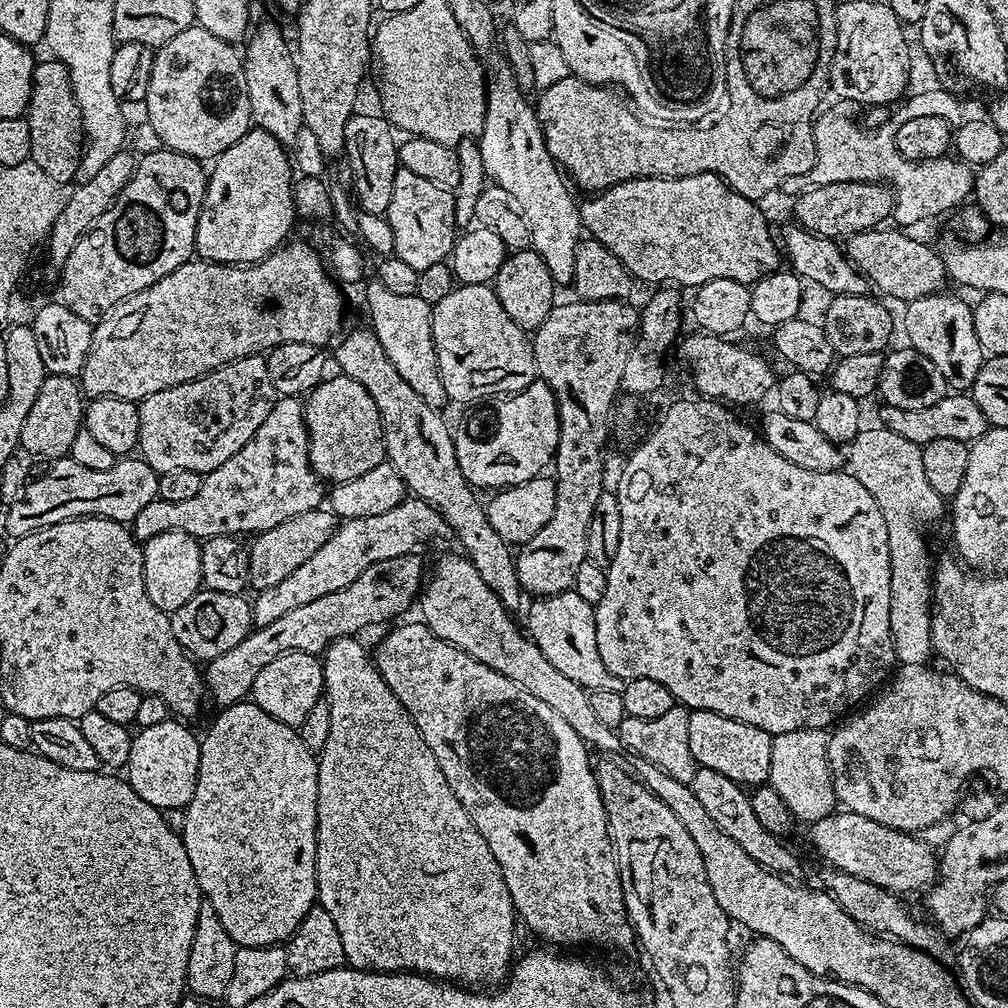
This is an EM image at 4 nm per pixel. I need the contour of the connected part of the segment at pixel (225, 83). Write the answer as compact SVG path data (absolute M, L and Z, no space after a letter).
M193 26L182 30L182 34L170 38L163 46L155 49L154 66L150 70L150 86L146 90L146 98L142 108L148 111L146 122L154 126L154 134L158 134L161 145L171 152L181 152L201 162L215 161L242 134L253 127L250 114L250 102L246 98L246 82L244 81L244 65L239 51L236 52L229 41L210 34L210 30Z

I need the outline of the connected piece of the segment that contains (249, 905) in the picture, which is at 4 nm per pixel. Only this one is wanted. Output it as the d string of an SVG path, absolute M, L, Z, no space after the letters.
M241 702L231 704L229 708L219 709L215 713L216 721L208 728L208 733L202 736L200 740L200 761L198 762L198 782L196 789L192 795L192 800L188 803L185 811L185 828L182 833L182 839L186 846L186 854L190 854L190 866L194 866L194 878L200 887L200 895L210 906L214 906L214 914L218 914L222 926L226 929L226 934L230 934L230 938L236 944L237 948L271 948L273 946L283 945L294 934L294 930L298 930L298 926L302 922L302 918L306 918L306 914L317 903L316 895L316 803L318 802L318 756L317 753L311 752L306 746L306 742L302 742L299 731L290 726L286 726L282 722L278 722L278 718L270 718L270 714L266 714L266 710L262 710L258 705L251 702Z

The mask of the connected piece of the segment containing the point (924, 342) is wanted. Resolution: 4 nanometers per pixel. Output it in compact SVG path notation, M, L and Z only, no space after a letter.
M948 295L923 296L905 307L908 308L904 312L907 343L918 350L918 354L926 354L926 358L930 358L934 366L938 366L949 389L968 390L971 389L974 378L978 378L978 370L982 370L986 353L978 342L978 334L974 334L973 305Z

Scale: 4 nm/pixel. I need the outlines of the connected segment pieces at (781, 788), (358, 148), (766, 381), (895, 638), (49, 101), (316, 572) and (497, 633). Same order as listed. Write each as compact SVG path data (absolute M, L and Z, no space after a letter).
M822 728L790 730L786 734L772 737L768 784L776 791L778 798L782 798L782 802L786 802L786 806L792 811L793 817L797 821L805 820L805 825L808 826L811 826L815 820L833 815L838 808L836 791L832 785L832 775L830 774L830 762L828 761L828 737L829 733Z
M353 114L346 122L343 155L348 156L348 164L352 167L352 180L356 183L354 200L359 211L384 216L390 206L390 194L394 194L394 174L398 167L398 136L393 125L383 115L360 115Z
M693 331L693 336L685 335L679 341L678 353L688 363L692 371L692 384L701 397L719 400L730 406L736 404L756 404L774 388L772 368L756 352L748 348L739 348L728 338L709 336L706 332Z
M883 426L876 428L861 427L853 435L846 448L846 464L852 472L851 479L862 482L866 490L878 502L878 510L882 510L882 518L886 518L886 538L890 546L890 630L896 658L900 664L928 664L933 659L932 650L932 613L934 611L934 555L928 549L928 536L924 531L931 520L945 515L945 497L930 486L926 473L922 470L922 447L919 444L902 438L902 434L894 434L894 430Z
M55 58L47 59L41 64L39 61L32 69L32 89L26 109L30 126L30 158L55 184L71 185L84 154L84 123L66 66Z
M405 498L400 505L384 514L371 515L370 518L354 518L345 520L337 527L336 533L325 542L307 562L302 562L294 574L282 578L278 586L270 586L262 590L251 601L252 622L255 627L270 626L277 618L283 618L289 610L295 610L297 606L307 606L310 602L322 598L325 594L334 594L362 570L374 566L374 562L386 562L386 558L402 558L415 553L419 544L432 540L435 536L449 535L448 523L425 500Z
M467 555L444 556L436 564L436 569L427 577L426 583L418 597L418 609L423 623L438 638L458 646L466 654L470 654L478 662L490 666L490 670L498 670L498 674L506 674L518 686L530 690L534 698L546 702L550 710L554 710L570 722L574 734L582 738L589 749L600 751L600 754L612 754L618 748L618 736L613 729L606 726L597 717L590 706L589 689L578 686L566 674L560 673L551 663L546 662L546 654L538 650L531 636L523 627L512 621L513 613L505 608L504 603L482 582L478 570L469 562Z

